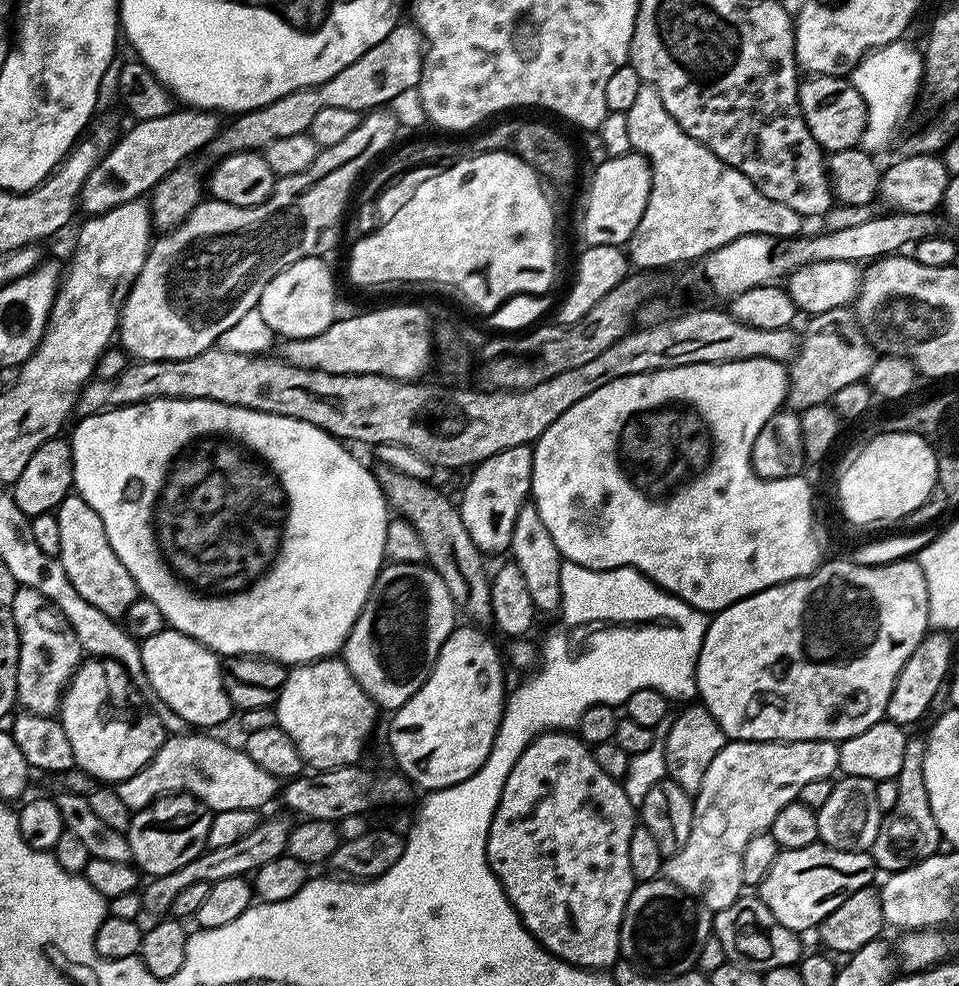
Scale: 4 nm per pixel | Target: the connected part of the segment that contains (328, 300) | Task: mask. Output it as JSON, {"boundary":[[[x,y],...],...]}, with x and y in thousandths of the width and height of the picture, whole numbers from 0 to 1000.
{"boundary":[[[324,260],[315,262],[307,266],[307,270],[298,270],[294,278],[287,280],[277,289],[277,294],[273,294],[273,302],[269,313],[273,318],[273,324],[282,333],[285,339],[296,345],[307,343],[327,343],[327,339],[336,339],[352,323],[350,316],[350,284],[346,281],[346,272],[341,268],[341,263]]]}

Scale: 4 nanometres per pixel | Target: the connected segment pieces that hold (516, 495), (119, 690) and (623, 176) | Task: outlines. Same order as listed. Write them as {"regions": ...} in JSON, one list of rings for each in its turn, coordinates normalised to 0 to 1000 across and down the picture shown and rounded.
{"regions":[[[[545,450],[519,456],[519,460],[495,472],[487,483],[484,500],[481,501],[480,507],[478,505],[478,514],[491,549],[504,562],[529,561],[540,517],[544,517],[555,498],[555,454]]],[[[92,667],[71,691],[67,707],[63,710],[60,729],[73,748],[73,761],[77,761],[78,778],[100,793],[124,793],[144,785],[161,769],[173,749],[169,732],[150,709],[145,697],[139,694],[128,673],[112,667]]],[[[660,152],[648,158],[635,158],[617,175],[617,184],[613,187],[613,204],[609,207],[609,224],[605,227],[608,246],[619,249],[654,248],[678,201],[680,170],[673,158]]]]}

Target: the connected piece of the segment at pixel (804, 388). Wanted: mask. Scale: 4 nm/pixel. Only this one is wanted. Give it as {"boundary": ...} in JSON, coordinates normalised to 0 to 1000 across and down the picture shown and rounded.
{"boundary":[[[871,312],[846,322],[843,334],[833,342],[832,356],[821,370],[822,404],[821,413],[837,416],[867,407],[878,391],[896,389],[904,382],[907,371],[911,371],[916,361],[910,350],[903,347],[900,336],[893,334],[891,326],[884,322],[884,312]]]}

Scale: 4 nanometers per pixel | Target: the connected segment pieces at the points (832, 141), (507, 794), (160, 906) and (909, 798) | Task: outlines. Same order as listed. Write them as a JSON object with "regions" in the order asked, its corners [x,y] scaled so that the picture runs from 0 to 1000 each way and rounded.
{"regions":[[[[848,77],[834,81],[834,111],[847,134],[847,142],[860,155],[892,150],[900,143],[905,127],[905,113],[899,95],[889,87],[887,80],[879,77]]],[[[592,740],[583,742],[567,742],[565,745],[554,751],[548,757],[546,764],[536,773],[536,781],[526,794],[523,809],[515,822],[515,830],[511,834],[509,853],[507,854],[507,866],[509,876],[513,879],[513,885],[519,890],[519,895],[526,901],[530,913],[546,940],[576,966],[592,978],[599,978],[603,982],[616,982],[618,984],[634,984],[643,974],[648,973],[647,968],[647,940],[651,924],[655,918],[655,912],[661,900],[659,883],[657,882],[657,846],[665,839],[665,824],[657,815],[657,810],[651,804],[651,796],[648,792],[636,789],[636,785],[630,784],[619,773],[617,759],[605,749],[604,745]]],[[[295,827],[284,828],[281,832],[279,829],[272,831],[271,836],[265,838],[265,842],[261,842],[261,846],[257,846],[257,850],[252,850],[249,854],[243,854],[241,858],[231,858],[230,860],[220,861],[220,863],[214,862],[210,868],[202,870],[202,874],[194,874],[194,878],[189,878],[187,882],[181,882],[178,886],[157,889],[148,901],[150,925],[153,928],[158,928],[158,931],[170,930],[172,927],[178,926],[181,911],[186,911],[186,907],[190,903],[194,903],[197,899],[202,899],[202,895],[215,895],[216,897],[223,898],[231,890],[244,890],[245,888],[258,889],[260,886],[266,885],[267,881],[277,878],[277,874],[297,867],[300,863],[300,851],[307,839],[307,832],[303,827]]],[[[948,748],[945,753],[945,766],[941,769],[941,781],[934,786],[936,793],[936,813],[932,813],[932,822],[928,822],[918,833],[916,850],[911,850],[909,859],[909,873],[919,885],[929,886],[940,884],[949,878],[956,876],[958,872],[965,872],[977,867],[978,854],[981,850],[978,842],[978,834],[974,834],[974,826],[970,826],[970,809],[966,801],[966,789],[964,788],[964,753],[959,748]]]]}

